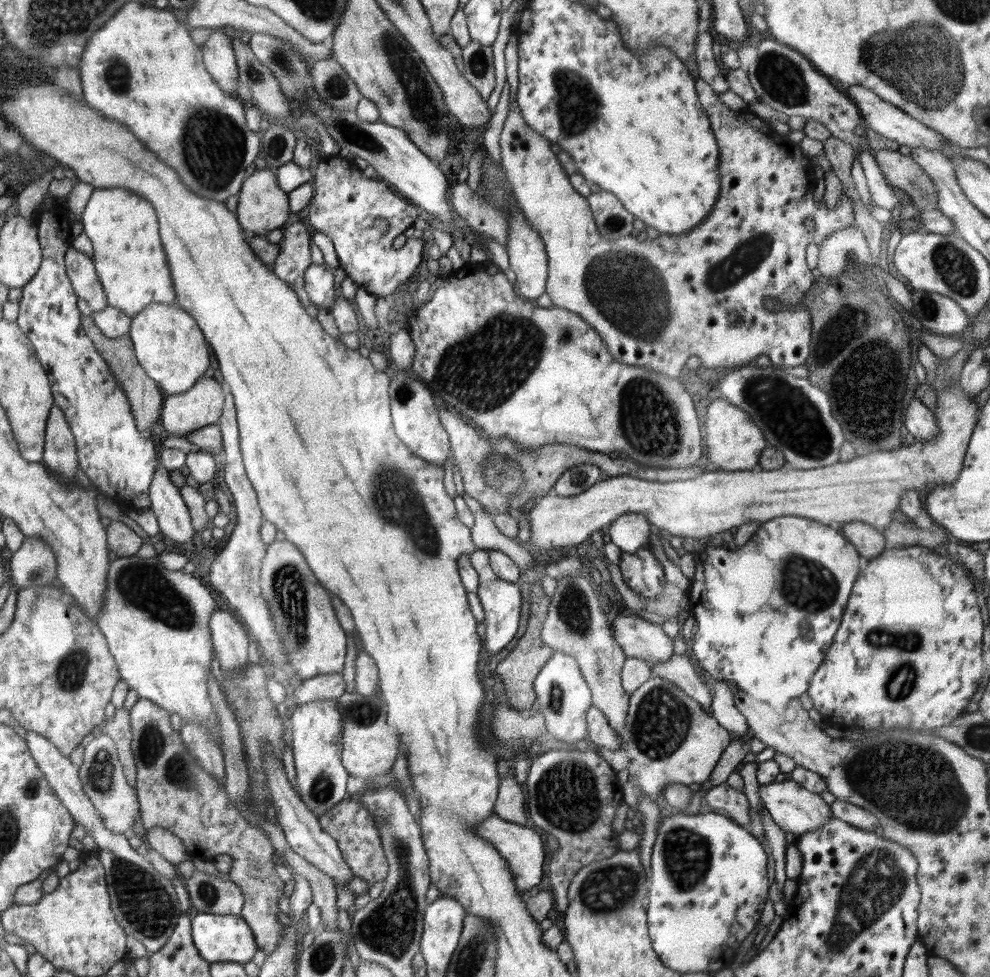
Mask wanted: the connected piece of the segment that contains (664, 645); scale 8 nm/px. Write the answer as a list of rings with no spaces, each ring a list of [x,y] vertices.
[[[636,614],[616,616],[611,627],[627,657],[641,658],[654,664],[664,662],[674,654],[672,639],[664,633],[662,626]]]

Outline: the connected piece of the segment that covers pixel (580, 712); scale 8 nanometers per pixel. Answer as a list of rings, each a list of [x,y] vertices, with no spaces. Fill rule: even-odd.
[[[554,651],[535,678],[534,692],[537,698],[535,707],[542,710],[549,739],[564,747],[574,748],[576,742],[588,738],[586,716],[587,710],[592,706],[591,690],[573,656]]]

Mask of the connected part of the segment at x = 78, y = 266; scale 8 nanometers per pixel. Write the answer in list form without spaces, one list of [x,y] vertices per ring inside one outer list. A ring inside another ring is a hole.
[[[70,246],[64,255],[64,264],[75,294],[86,301],[92,312],[109,306],[92,258]]]

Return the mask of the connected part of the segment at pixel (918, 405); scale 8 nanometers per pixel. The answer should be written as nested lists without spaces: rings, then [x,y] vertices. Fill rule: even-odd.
[[[916,398],[911,400],[906,412],[904,412],[904,419],[904,431],[909,433],[913,440],[932,440],[939,434],[939,427],[934,412]]]

